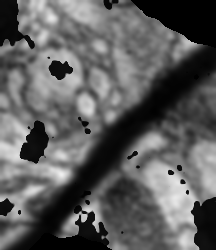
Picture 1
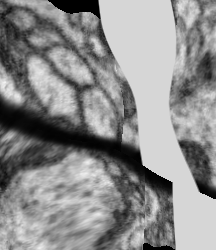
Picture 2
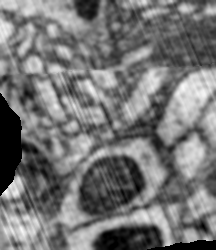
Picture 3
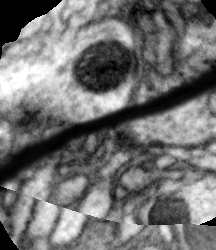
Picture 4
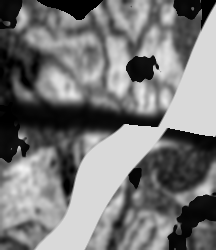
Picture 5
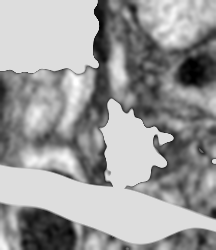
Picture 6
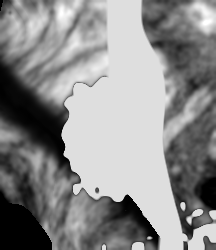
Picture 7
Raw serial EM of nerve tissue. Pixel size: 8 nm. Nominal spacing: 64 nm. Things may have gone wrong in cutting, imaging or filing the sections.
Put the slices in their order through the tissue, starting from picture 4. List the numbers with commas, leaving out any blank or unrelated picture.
4, 2, 5, 7, 6, 3, 1

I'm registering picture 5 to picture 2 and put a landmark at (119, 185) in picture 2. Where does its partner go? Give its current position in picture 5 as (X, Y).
(67, 181)

